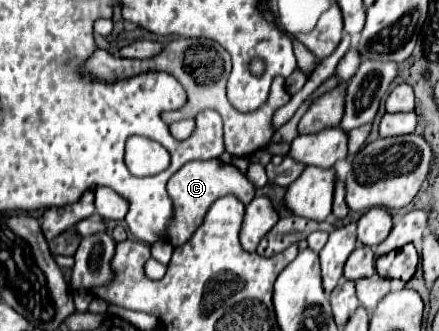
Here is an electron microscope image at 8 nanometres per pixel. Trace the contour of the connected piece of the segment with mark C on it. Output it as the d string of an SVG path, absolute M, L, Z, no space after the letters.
M208 159L208 161L190 161L190 163L182 165L182 169L176 171L168 181L168 195L174 201L174 221L168 229L168 241L174 247L180 247L202 225L204 215L208 213L208 209L212 207L212 203L216 199L220 199L224 195L234 195L244 205L248 205L252 201L252 197L256 195L256 191L248 183L246 175L242 175L242 171L236 165L222 163L220 159Z

